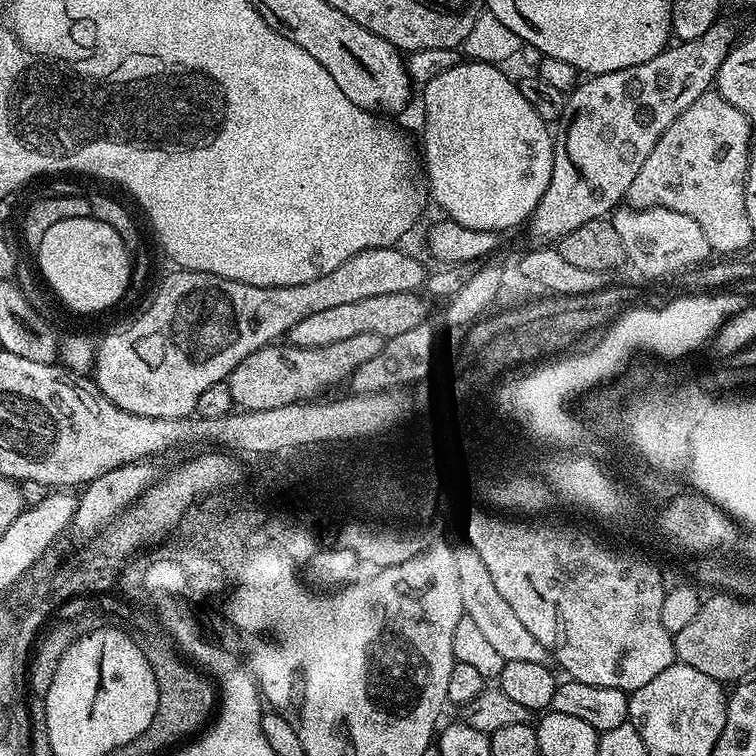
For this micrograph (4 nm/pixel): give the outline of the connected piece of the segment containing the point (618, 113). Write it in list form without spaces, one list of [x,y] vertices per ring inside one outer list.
[[[717,22],[701,37],[673,43],[650,58],[650,62],[642,62],[642,66],[626,66],[626,70],[588,76],[585,84],[584,81],[577,83],[566,100],[564,133],[558,136],[552,150],[550,186],[546,194],[542,194],[527,225],[533,249],[555,245],[566,234],[570,234],[570,230],[578,230],[578,226],[586,226],[586,222],[591,220],[605,219],[627,197],[630,182],[634,182],[638,170],[642,170],[642,162],[646,162],[650,150],[658,146],[658,138],[662,138],[670,122],[674,122],[674,118],[678,118],[686,106],[693,104],[703,92],[715,85],[718,70],[737,39],[738,32],[730,25]]]

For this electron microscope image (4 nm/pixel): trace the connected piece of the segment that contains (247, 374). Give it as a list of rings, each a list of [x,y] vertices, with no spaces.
[[[362,334],[352,340],[317,348],[296,348],[287,342],[267,344],[234,366],[226,381],[230,398],[237,409],[245,412],[274,410],[278,406],[311,401],[331,384],[342,379],[345,381],[358,366],[362,366],[362,362],[370,362],[383,345],[384,340],[374,334]]]

